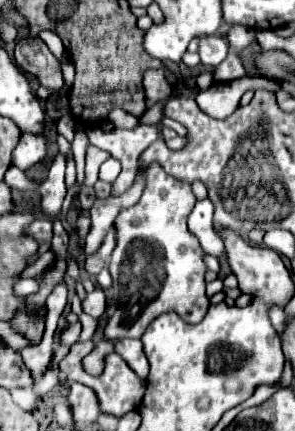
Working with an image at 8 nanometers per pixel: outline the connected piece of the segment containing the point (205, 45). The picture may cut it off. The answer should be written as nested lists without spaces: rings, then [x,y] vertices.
[[[227,24],[221,26],[221,30],[217,30],[217,36],[209,36],[209,34],[201,34],[197,36],[199,38],[199,56],[201,56],[201,62],[205,66],[211,66],[215,68],[217,64],[221,64],[227,56],[227,44],[223,38],[219,36],[227,36]]]

